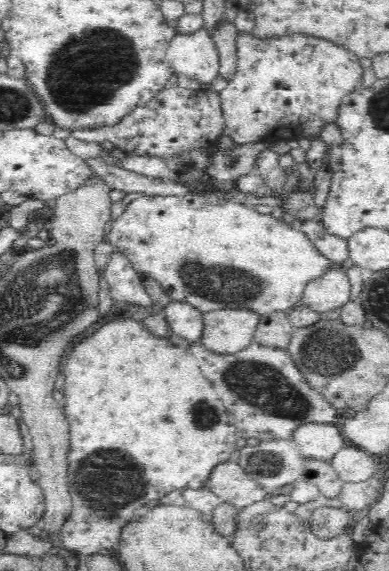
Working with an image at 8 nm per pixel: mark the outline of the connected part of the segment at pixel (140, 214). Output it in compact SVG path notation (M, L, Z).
M139 195L137 199L130 201L118 217L114 217L108 225L108 233L105 240L113 249L124 253L128 259L136 261L156 261L162 255L172 255L172 249L176 257L172 263L176 263L180 257L196 257L206 267L230 267L236 269L256 281L254 291L246 299L242 299L242 305L252 308L260 315L274 310L288 311L296 303L300 302L302 289L308 279L320 275L324 269L332 267L332 263L312 250L308 240L304 238L298 227L287 226L281 220L276 220L270 215L261 215L255 207L232 203L232 201L218 198L217 196L148 196Z

